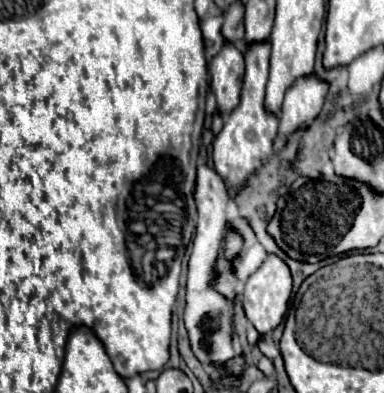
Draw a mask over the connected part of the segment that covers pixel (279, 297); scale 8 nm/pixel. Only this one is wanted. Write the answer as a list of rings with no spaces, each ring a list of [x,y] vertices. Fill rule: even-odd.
[[[269,254],[263,260],[263,264],[249,276],[249,280],[245,282],[245,290],[243,290],[243,310],[245,310],[247,318],[253,322],[253,326],[257,328],[259,334],[267,334],[275,326],[281,324],[283,314],[287,312],[289,296],[291,296],[291,272],[289,272],[289,266],[279,256]]]

